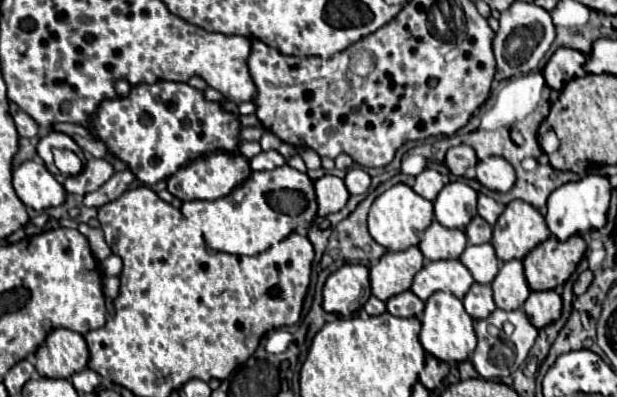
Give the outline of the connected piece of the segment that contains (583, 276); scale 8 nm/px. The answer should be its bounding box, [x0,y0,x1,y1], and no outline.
[573,270,593,296]

